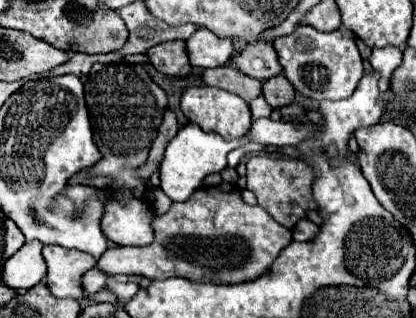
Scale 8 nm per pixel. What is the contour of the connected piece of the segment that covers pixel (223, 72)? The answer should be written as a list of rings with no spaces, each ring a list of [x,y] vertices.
[[[216,67],[216,69],[206,69],[204,71],[204,83],[212,87],[220,87],[224,91],[230,91],[238,97],[242,97],[246,103],[262,95],[262,81],[248,77],[232,67]]]

